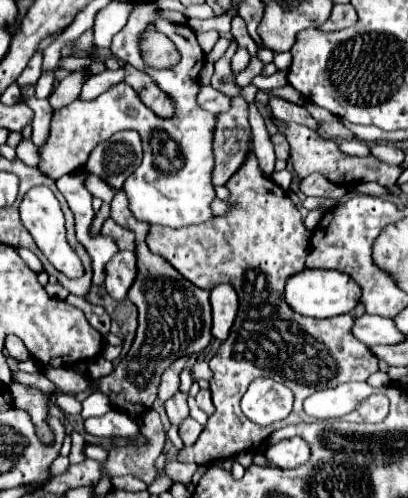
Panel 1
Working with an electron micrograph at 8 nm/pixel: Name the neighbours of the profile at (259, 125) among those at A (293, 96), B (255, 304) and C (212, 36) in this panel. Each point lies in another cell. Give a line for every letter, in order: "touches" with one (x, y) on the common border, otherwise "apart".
A: apart
B: touches (259, 164)
C: apart

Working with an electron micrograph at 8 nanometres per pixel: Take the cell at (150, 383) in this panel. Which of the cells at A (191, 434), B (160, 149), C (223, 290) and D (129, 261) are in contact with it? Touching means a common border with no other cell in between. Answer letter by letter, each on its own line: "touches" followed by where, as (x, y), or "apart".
A: apart
B: touches (130, 211)
C: touches (211, 316)
D: touches (135, 274)

